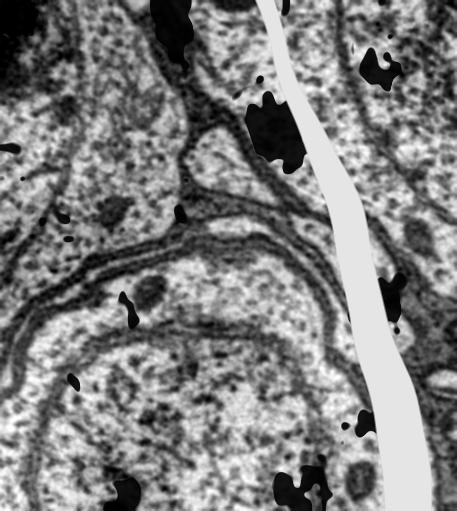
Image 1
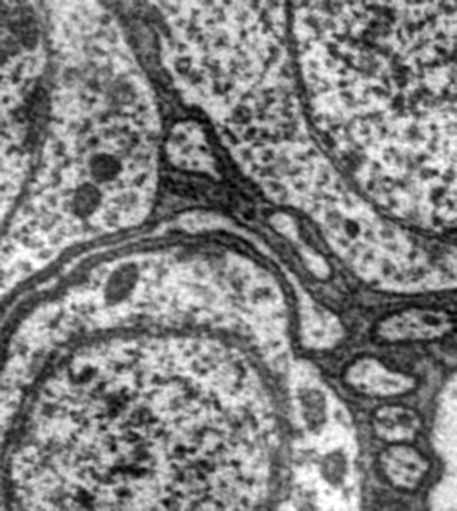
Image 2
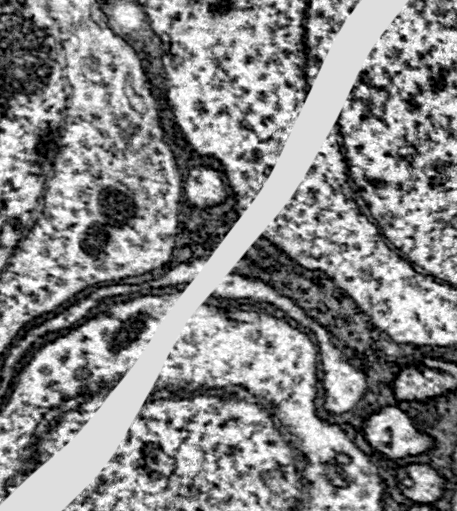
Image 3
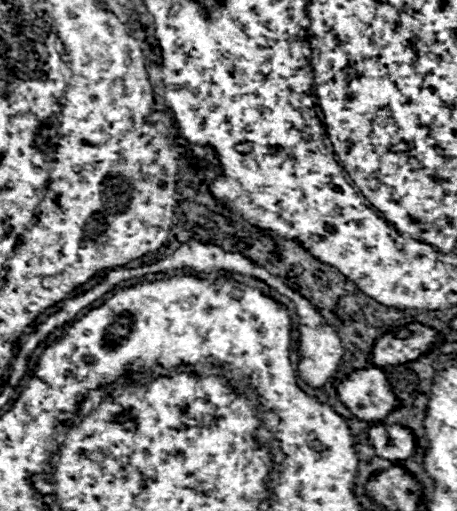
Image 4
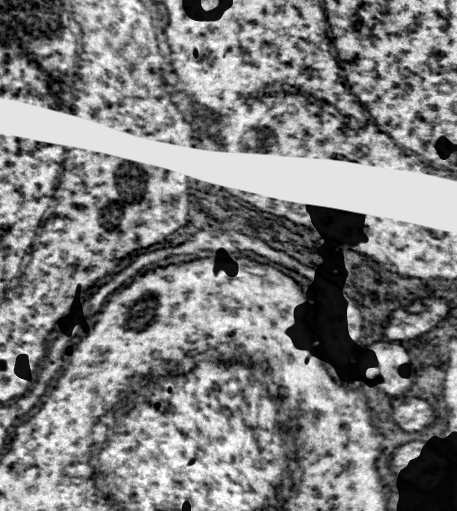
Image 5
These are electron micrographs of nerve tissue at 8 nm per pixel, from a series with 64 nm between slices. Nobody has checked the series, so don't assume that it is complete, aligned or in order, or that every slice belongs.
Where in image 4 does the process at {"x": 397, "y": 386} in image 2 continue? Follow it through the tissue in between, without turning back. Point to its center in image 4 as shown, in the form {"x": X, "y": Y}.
{"x": 367, "y": 393}

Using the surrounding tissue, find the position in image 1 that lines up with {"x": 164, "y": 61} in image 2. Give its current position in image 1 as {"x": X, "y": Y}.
{"x": 191, "y": 75}

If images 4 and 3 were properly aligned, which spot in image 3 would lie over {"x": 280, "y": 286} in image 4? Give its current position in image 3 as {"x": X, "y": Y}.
{"x": 301, "y": 323}

